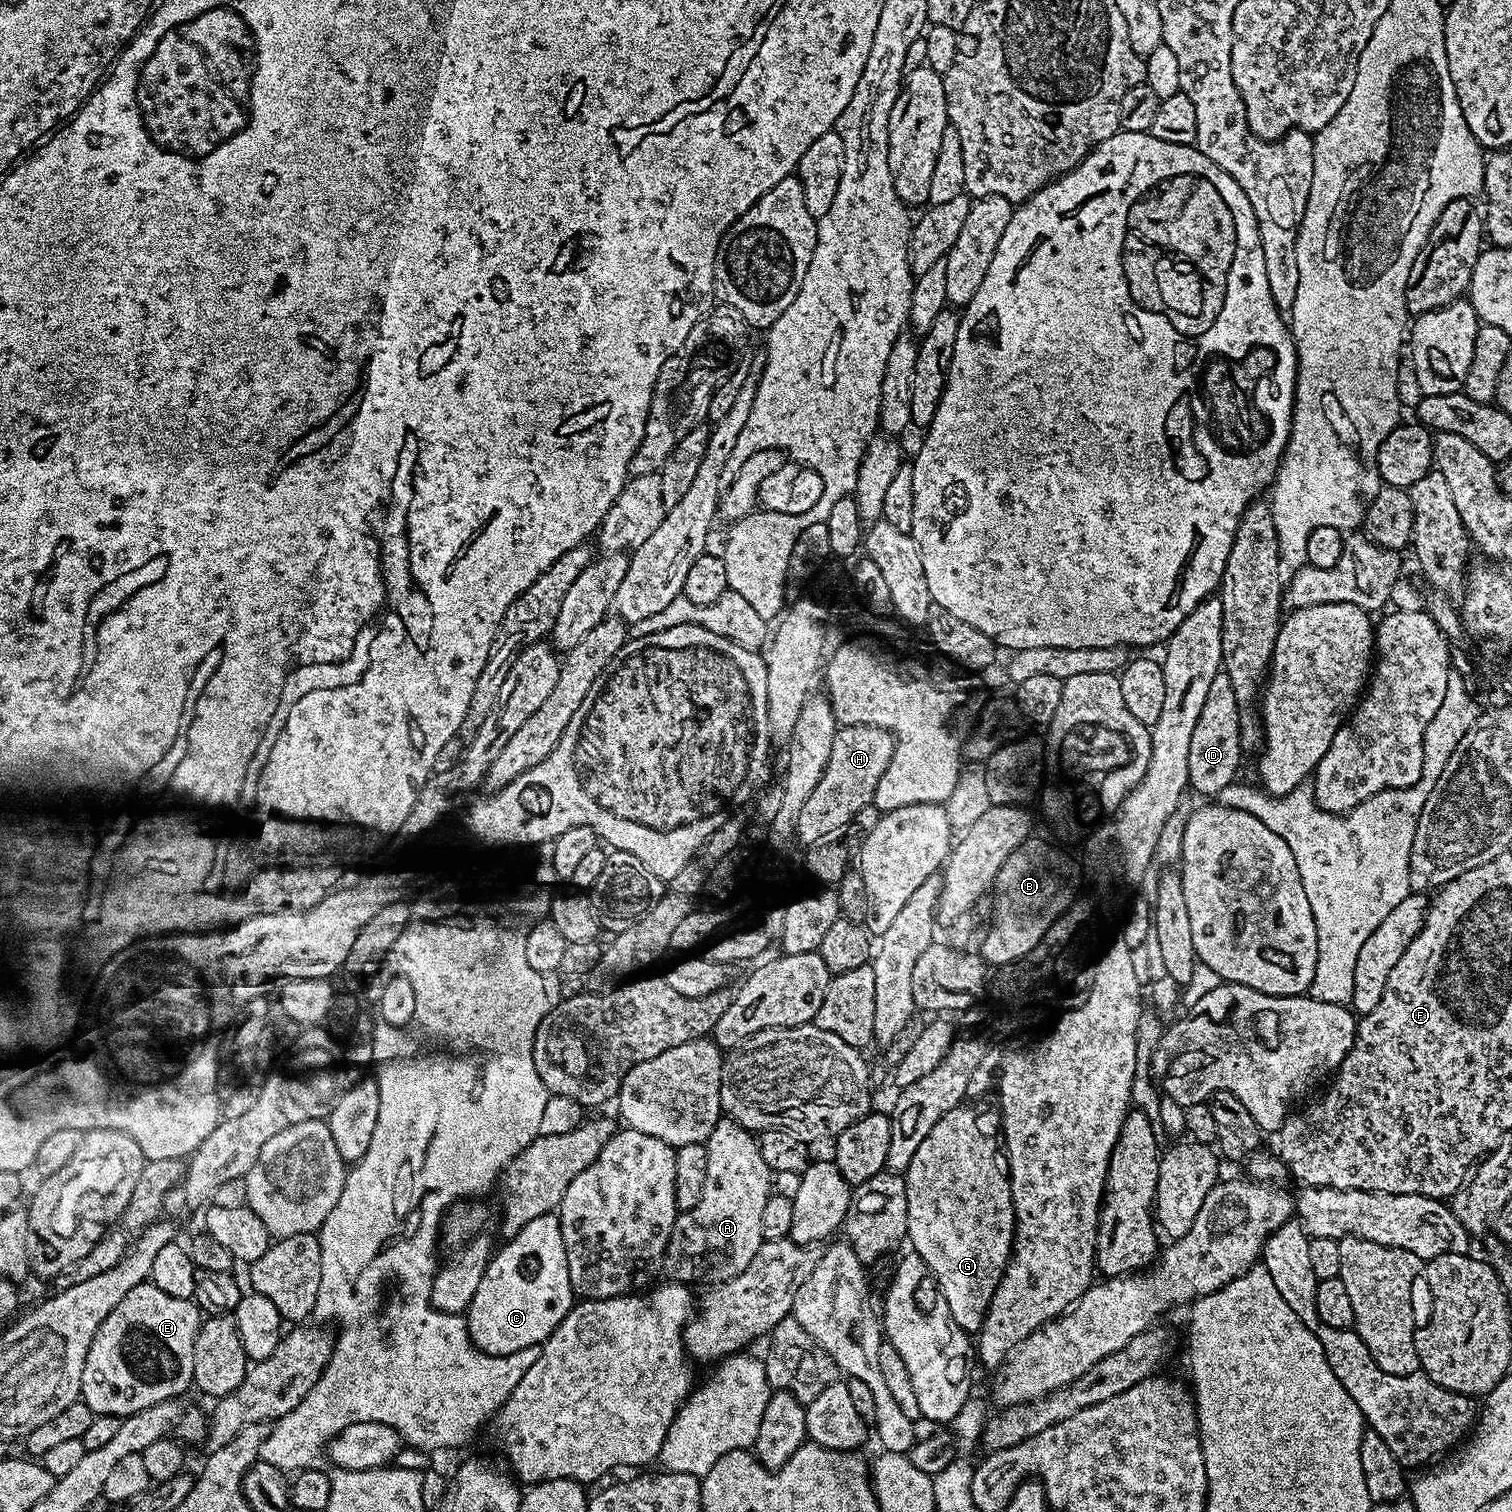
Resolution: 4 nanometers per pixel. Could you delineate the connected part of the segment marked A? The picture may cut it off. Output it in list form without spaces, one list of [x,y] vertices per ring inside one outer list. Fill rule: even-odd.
[[[731,1118],[718,1121],[706,1147],[708,1161],[702,1198],[698,1198],[698,1206],[694,1206],[694,1210],[677,1215],[664,1251],[663,1275],[669,1281],[689,1286],[695,1285],[695,1280],[700,1284],[708,1284],[704,1286],[720,1286],[750,1266],[754,1254],[758,1254],[760,1245],[765,1241],[762,1234],[762,1209],[766,1207],[766,1198],[774,1192],[774,1173],[766,1166],[766,1162],[762,1162],[757,1137],[738,1121]]]

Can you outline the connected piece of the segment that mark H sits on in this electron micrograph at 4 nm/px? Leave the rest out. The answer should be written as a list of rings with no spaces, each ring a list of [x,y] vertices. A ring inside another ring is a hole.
[[[846,724],[836,729],[830,758],[825,772],[818,779],[818,786],[810,793],[810,798],[797,818],[795,839],[811,846],[835,837],[864,807],[872,804],[886,766],[894,754],[892,733],[869,724]]]

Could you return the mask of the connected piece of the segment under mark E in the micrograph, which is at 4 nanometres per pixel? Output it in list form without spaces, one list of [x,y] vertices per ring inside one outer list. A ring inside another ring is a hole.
[[[150,1282],[134,1286],[118,1302],[118,1306],[110,1310],[94,1334],[94,1342],[86,1354],[85,1369],[82,1370],[80,1400],[90,1406],[95,1415],[127,1418],[155,1404],[183,1397],[183,1392],[193,1387],[194,1342],[201,1323],[202,1313],[195,1299],[174,1298]]]

